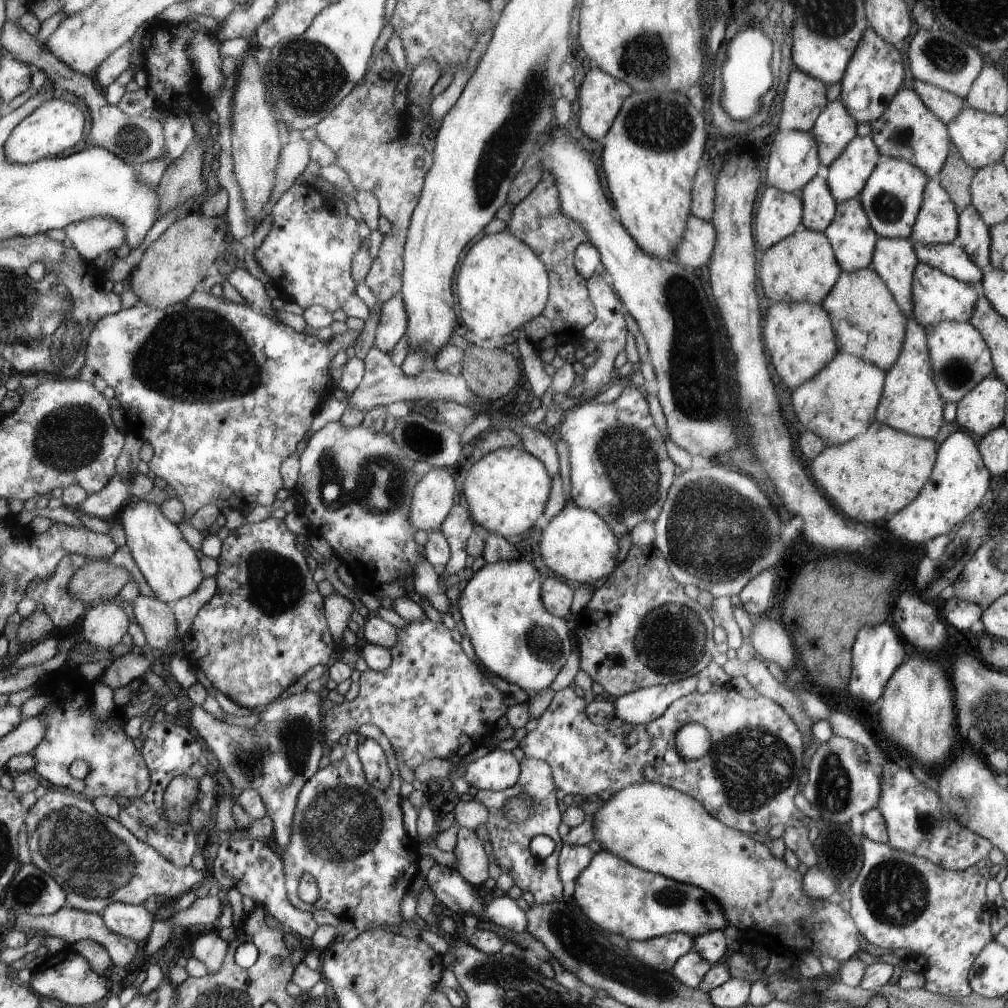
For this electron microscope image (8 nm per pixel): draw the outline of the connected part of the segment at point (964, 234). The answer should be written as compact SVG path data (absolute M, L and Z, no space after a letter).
M968 205L960 213L960 236L954 242L963 247L982 270L990 264L990 232L974 205Z

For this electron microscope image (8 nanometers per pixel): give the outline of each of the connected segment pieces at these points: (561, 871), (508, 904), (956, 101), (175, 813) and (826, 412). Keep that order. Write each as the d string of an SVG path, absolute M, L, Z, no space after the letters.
M565 844L561 848L558 859L558 878L562 884L576 882L580 873L590 864L592 853L588 844Z
M498 892L486 894L485 905L484 914L489 922L502 926L514 934L528 931L528 918L524 909L507 894Z
M914 80L913 90L923 98L932 114L945 123L954 121L966 106L965 99L922 80Z
M186 774L175 776L166 790L166 813L168 820L174 824L188 824L188 806L196 800L198 794L198 778Z
M844 352L836 353L836 356L819 372L816 378L812 378L812 382L804 382L794 390L792 402L796 408L796 416L806 430L822 436L828 444L844 444L854 436L866 432L866 428L874 422L874 410L881 401L880 392L884 384L884 372L881 367Z

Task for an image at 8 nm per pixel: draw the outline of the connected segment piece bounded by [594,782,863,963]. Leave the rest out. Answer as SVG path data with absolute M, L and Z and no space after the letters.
M642 782L626 786L614 798L605 801L606 804L594 814L594 839L600 842L602 849L627 859L642 870L701 888L714 896L727 915L729 931L734 939L760 944L775 954L810 950L810 954L818 959L830 957L841 963L850 961L860 951L859 937L863 934L849 912L840 904L811 898L804 891L805 876L788 866L783 858L775 858L768 843L761 843L743 831L724 826L698 799L660 783Z

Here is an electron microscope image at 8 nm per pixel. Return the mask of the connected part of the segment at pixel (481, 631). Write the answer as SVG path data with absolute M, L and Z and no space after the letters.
M523 558L486 563L458 598L458 607L467 633L481 664L510 684L538 693L554 682L566 664L573 646L570 632L575 622L553 615L544 606L542 588L545 576Z

